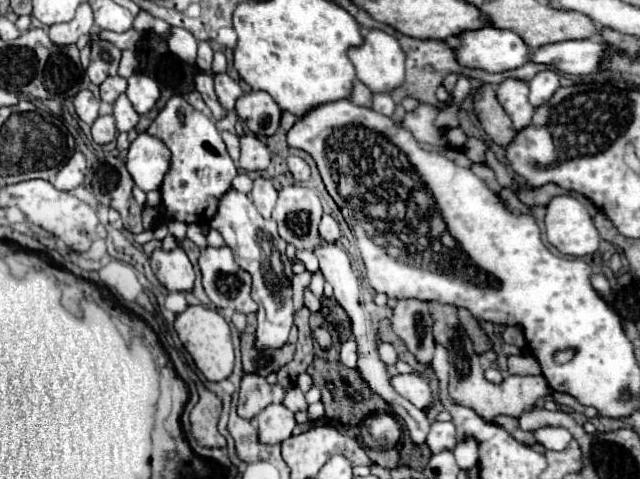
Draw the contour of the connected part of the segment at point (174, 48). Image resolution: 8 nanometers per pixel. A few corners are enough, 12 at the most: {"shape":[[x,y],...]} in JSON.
{"shape":[[171,27],[167,45],[173,55],[195,63],[197,41],[187,29]]}

